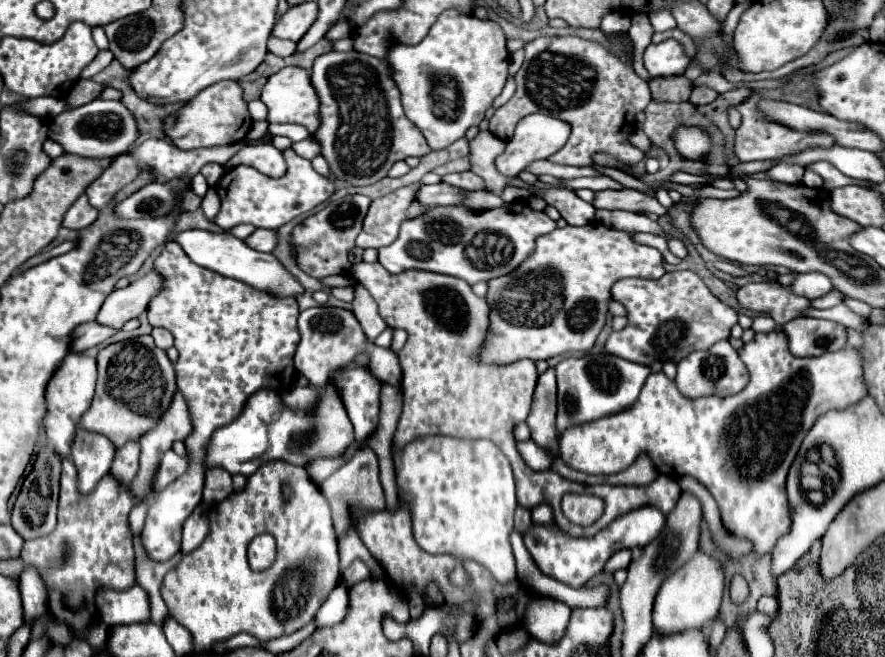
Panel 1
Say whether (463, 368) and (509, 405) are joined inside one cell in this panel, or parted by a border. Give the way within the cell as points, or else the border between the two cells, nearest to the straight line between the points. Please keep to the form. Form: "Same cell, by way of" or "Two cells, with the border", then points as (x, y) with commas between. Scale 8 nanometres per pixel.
Same cell, by way of (497, 401)

